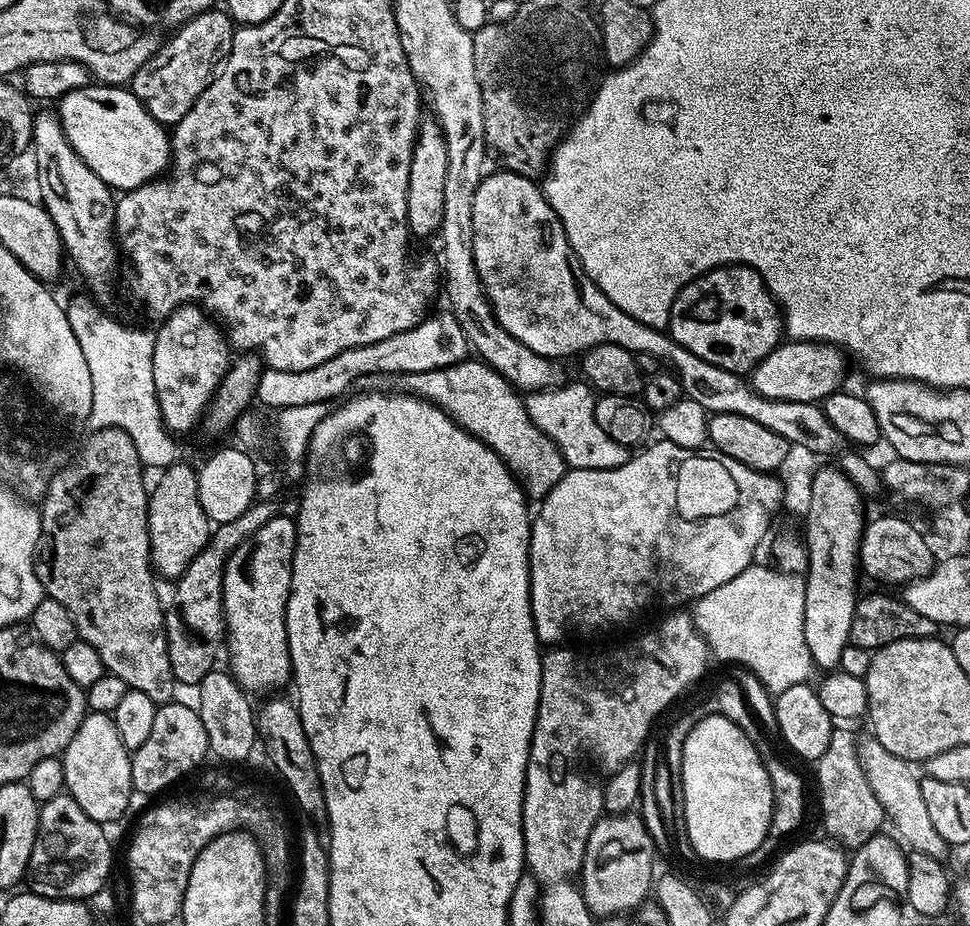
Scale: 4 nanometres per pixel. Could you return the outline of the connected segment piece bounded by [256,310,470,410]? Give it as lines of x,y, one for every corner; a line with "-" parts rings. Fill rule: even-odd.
441,310
437,316
432,315
425,315
424,319
410,330
399,332
390,338
382,338
382,342
342,350
342,354
310,370
295,372
268,368
261,371
256,400
268,408
274,408
273,410
306,406
310,403
332,402
335,396
343,397
362,375
372,378
385,372
425,372
462,363
469,355
470,349
465,344
464,337
458,334
456,319
447,310

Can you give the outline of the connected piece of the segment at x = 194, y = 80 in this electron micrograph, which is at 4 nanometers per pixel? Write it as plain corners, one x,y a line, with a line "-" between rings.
216,11
199,12
185,24
179,25
171,33
173,36
165,44
163,41
156,53
134,74
130,90
159,124
175,126
204,93
227,56
232,45
234,21
227,11

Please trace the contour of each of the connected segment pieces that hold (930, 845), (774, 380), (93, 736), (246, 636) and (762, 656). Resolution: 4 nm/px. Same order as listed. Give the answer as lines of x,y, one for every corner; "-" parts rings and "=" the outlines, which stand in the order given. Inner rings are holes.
866,734
864,737
861,735
857,739
856,749
860,765
866,774
866,782
870,782
870,790
874,790
874,796
878,798
882,806
887,823
896,827
897,834
895,835
911,851
918,854
930,854
930,858
941,862
947,861
950,845
944,841
942,834
938,834
934,821
926,810
926,801
922,798
920,785
921,777
912,773
913,765
907,760
890,754
872,734
=
793,340
777,344
775,350
766,354
750,373
753,391
770,400
782,402
822,402
832,393
841,391
840,379
844,376
846,356
841,349
819,342
=
89,711
85,715
83,722
78,726
78,730
74,734
74,738
70,738
67,748
62,753
62,759
64,762
64,786
67,795
74,798
74,802
78,802
78,806
82,806
82,810
86,810
86,814
90,814
90,818
94,818
99,824
108,826
111,825
111,820
116,820
124,811
128,808
128,803
131,802
132,796
134,797
134,789
132,786
132,757
130,755
130,749
124,745
122,738
118,734
118,726
112,720
111,715
107,712
94,712
=
278,514
274,518
270,518
270,522
266,522
266,526
262,526
247,540
243,540
237,548
230,554
230,558
224,567
224,581
222,582
222,600
224,601
224,627
226,629
226,648
228,644
228,664
230,675
236,680
236,683
248,694
254,692
268,692
264,694
272,694
275,688
280,688
284,683
293,679
292,659
290,658
290,650
288,649
288,595
292,589
292,551
296,545
296,521
291,515
284,516
=
751,564
738,578
722,582
718,590
695,601
690,615
704,641
708,643
711,655
720,660
733,660
736,666
744,667
757,676
772,694
788,690
794,685
805,683
814,665
809,647
805,642
805,584
802,576
782,573
769,565

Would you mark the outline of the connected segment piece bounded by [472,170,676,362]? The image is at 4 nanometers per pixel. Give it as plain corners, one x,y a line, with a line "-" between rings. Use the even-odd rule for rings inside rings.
499,171
493,176
492,173
485,175
472,203
474,262
480,281
484,283
484,293
492,305
492,313
496,316
496,323
518,342
525,344
535,356
561,358
572,355
576,358
599,344
617,344
633,354
645,352
667,362
676,344
671,335
638,323
633,316
618,310
598,290
593,280
578,275
562,222
548,204
548,198
536,184
537,181
516,172

